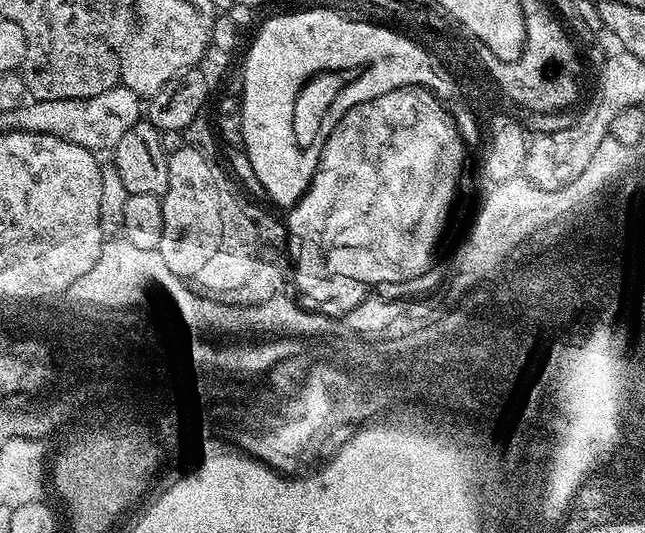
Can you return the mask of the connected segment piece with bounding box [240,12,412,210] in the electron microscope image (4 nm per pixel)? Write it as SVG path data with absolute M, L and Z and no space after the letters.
M312 12L308 13L307 15L302 16L292 16L288 17L287 19L278 20L273 15L270 16L271 23L268 24L268 27L264 29L263 36L260 36L258 39L251 41L250 47L252 48L248 52L248 57L245 58L244 64L242 64L242 71L244 74L244 91L242 97L242 103L240 105L240 112L241 112L241 124L242 124L242 134L244 135L244 153L248 155L250 158L250 166L254 166L254 174L258 174L258 182L262 182L262 186L264 187L264 195L270 201L273 200L274 203L277 204L278 207L284 208L283 210L291 210L295 208L296 203L301 200L304 196L304 191L312 184L312 175L316 172L316 167L318 166L318 161L316 160L314 155L300 155L298 153L298 146L295 145L294 137L292 137L292 124L288 124L288 112L292 112L292 96L296 96L296 88L300 88L300 80L304 80L304 76L308 76L308 72L316 72L316 68L344 68L344 64L364 64L364 60L368 60L368 64L376 64L376 68L384 68L384 64L388 64L388 89L392 89L395 85L403 83L403 84L410 84L408 80L408 76L406 76L406 50L412 50L412 48L406 48L406 46L412 46L407 40L401 40L398 36L389 35L389 32L381 31L378 28L370 28L365 27L364 24L351 24L345 23L345 20L337 19L337 16L328 15L328 12Z

